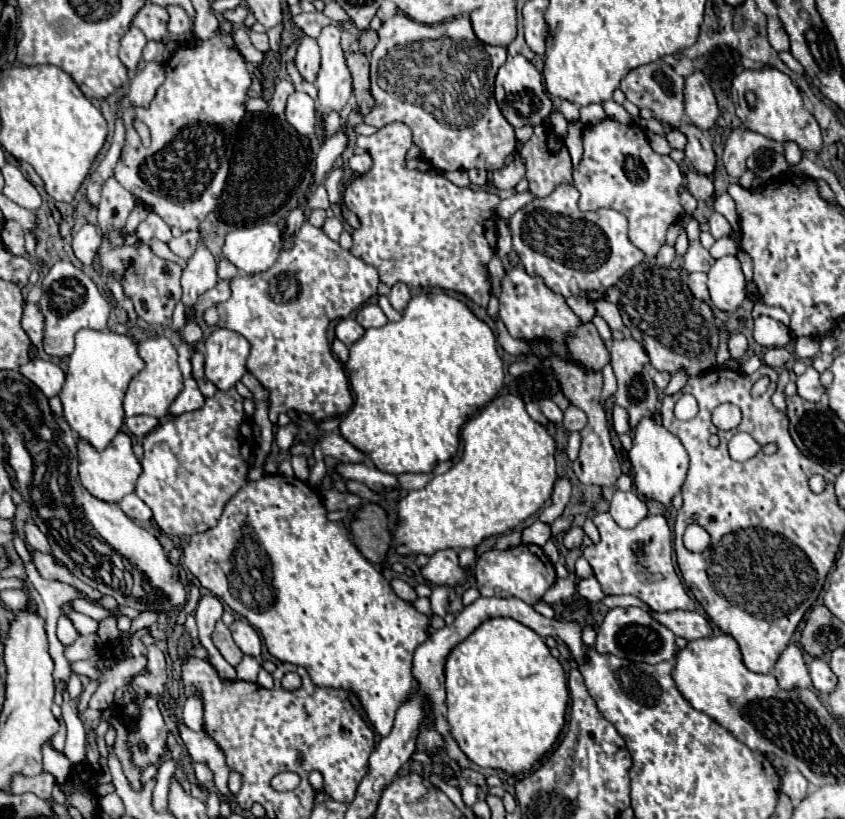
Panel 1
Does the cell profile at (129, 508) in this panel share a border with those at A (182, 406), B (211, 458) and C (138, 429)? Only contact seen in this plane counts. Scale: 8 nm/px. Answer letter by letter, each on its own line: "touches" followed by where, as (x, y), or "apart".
A: apart
B: touches (146, 504)
C: apart

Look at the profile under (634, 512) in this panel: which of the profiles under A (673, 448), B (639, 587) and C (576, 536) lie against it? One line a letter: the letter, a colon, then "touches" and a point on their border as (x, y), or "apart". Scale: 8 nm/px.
A: touches (639, 494)
B: touches (620, 525)
C: apart

